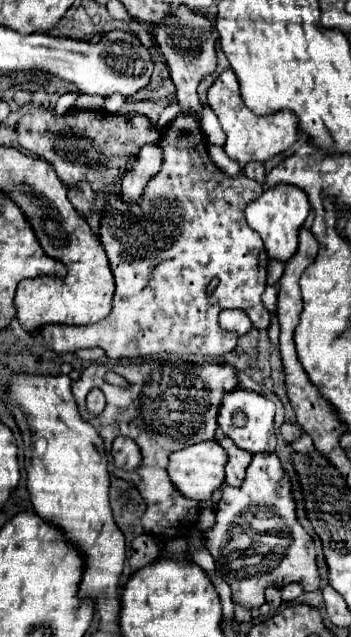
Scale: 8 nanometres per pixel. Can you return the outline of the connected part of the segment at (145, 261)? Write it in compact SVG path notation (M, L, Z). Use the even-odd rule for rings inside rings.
M179 116L179 120L175 120L175 124L169 128L169 134L161 138L163 166L159 174L149 180L143 196L137 202L125 204L121 194L107 198L97 238L103 244L105 254L109 256L109 266L117 286L111 314L91 326L53 324L41 328L39 334L45 340L45 346L59 354L75 352L79 348L101 348L111 360L139 358L161 352L185 358L219 358L231 352L239 338L237 332L221 330L219 326L221 300L223 310L245 310L257 330L265 330L269 326L271 316L261 304L269 258L263 248L261 236L251 230L245 220L245 206L263 194L263 186L255 180L245 178L243 174L231 178L223 170L219 170L211 162L203 146L203 134L197 126L199 124L193 116ZM211 278L219 278L219 286L213 294L207 294Z

